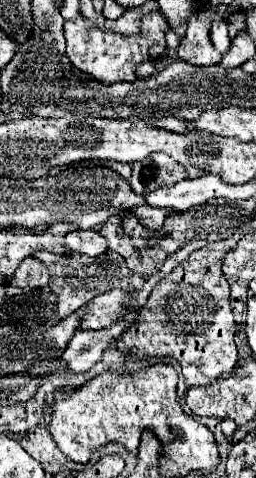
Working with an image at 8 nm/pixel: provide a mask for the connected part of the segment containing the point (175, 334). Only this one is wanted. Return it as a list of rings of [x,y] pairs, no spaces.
[[[232,237],[218,243],[210,243],[198,251],[194,251],[184,263],[172,269],[166,277],[162,277],[156,287],[152,289],[152,295],[148,297],[146,305],[142,307],[140,323],[126,331],[118,343],[118,349],[126,349],[126,355],[136,355],[138,359],[148,359],[148,357],[174,357],[180,367],[182,375],[186,379],[186,385],[208,385],[218,377],[228,375],[236,361],[238,361],[238,351],[234,343],[236,335],[236,323],[234,315],[230,309],[230,285],[222,275],[222,259],[230,247],[237,245],[238,238]]]

